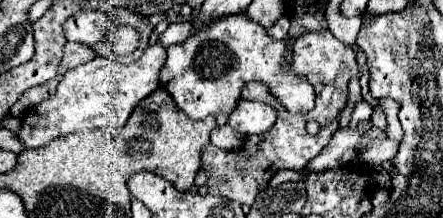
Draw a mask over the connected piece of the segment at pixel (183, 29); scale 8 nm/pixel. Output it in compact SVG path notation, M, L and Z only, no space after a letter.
M184 21L184 23L170 23L168 29L160 35L158 45L170 47L170 45L174 45L174 43L184 43L184 41L188 39L190 31L192 31L192 25L190 25L188 21Z

